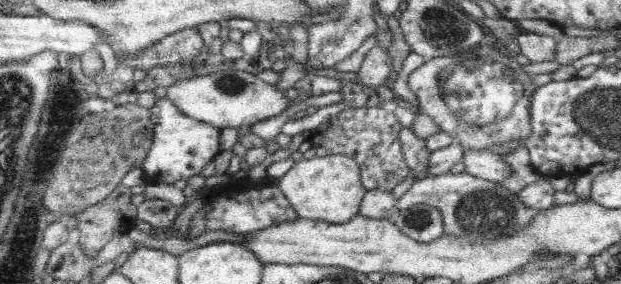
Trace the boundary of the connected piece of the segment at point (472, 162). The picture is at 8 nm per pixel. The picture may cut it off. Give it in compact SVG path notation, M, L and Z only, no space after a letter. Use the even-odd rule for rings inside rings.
M489 149L465 150L460 163L465 166L464 173L478 179L500 184L503 179L508 178L508 165Z

